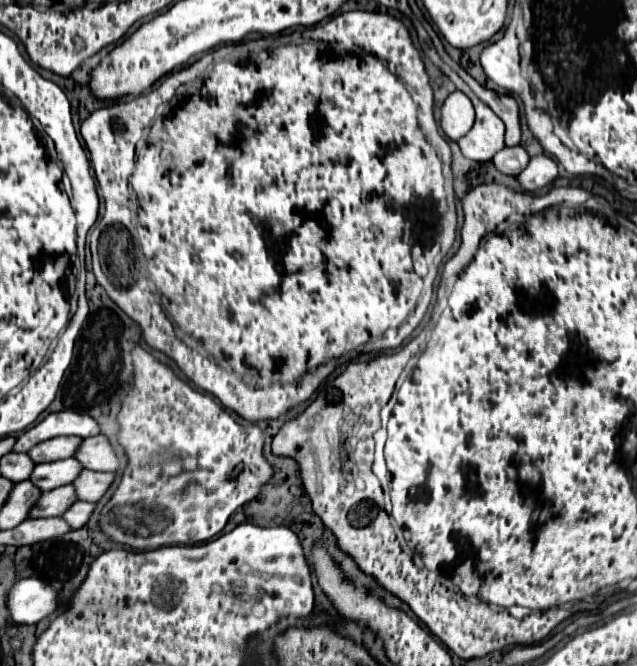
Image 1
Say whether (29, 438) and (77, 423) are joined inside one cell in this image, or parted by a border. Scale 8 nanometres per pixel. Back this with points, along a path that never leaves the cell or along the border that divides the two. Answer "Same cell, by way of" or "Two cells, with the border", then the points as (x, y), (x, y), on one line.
Same cell, by way of (53, 429)

